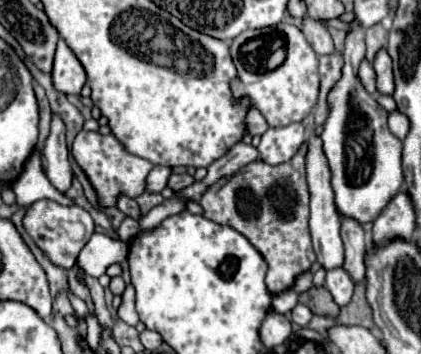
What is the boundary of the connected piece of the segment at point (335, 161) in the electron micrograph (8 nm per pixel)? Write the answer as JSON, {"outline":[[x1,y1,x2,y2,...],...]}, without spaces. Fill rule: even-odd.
{"outline":[[353,21,353,29,347,33,345,41,345,51,343,51,343,69,341,69,341,79,331,87,327,95,327,107,329,115,323,125,321,141,323,141,323,153,329,161,331,167,331,183,335,191,335,205,341,215,353,217,359,223,373,221,381,209,387,205,387,201,403,187,403,167,401,167,401,151,403,143,389,131,387,127,387,111,375,101,373,95,369,95,359,79,359,65,365,59,365,41,363,41,363,27]]}

